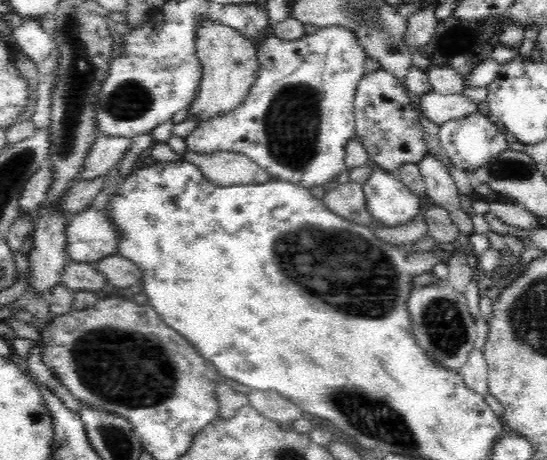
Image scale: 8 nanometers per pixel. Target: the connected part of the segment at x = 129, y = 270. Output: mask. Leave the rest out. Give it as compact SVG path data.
M110 255L94 262L95 269L101 272L107 282L118 288L135 288L140 284L142 271L131 260L120 255Z

